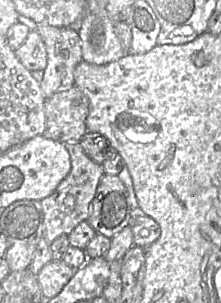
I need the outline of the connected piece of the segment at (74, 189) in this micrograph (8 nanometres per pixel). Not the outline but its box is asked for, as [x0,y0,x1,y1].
[40,142,105,243]

